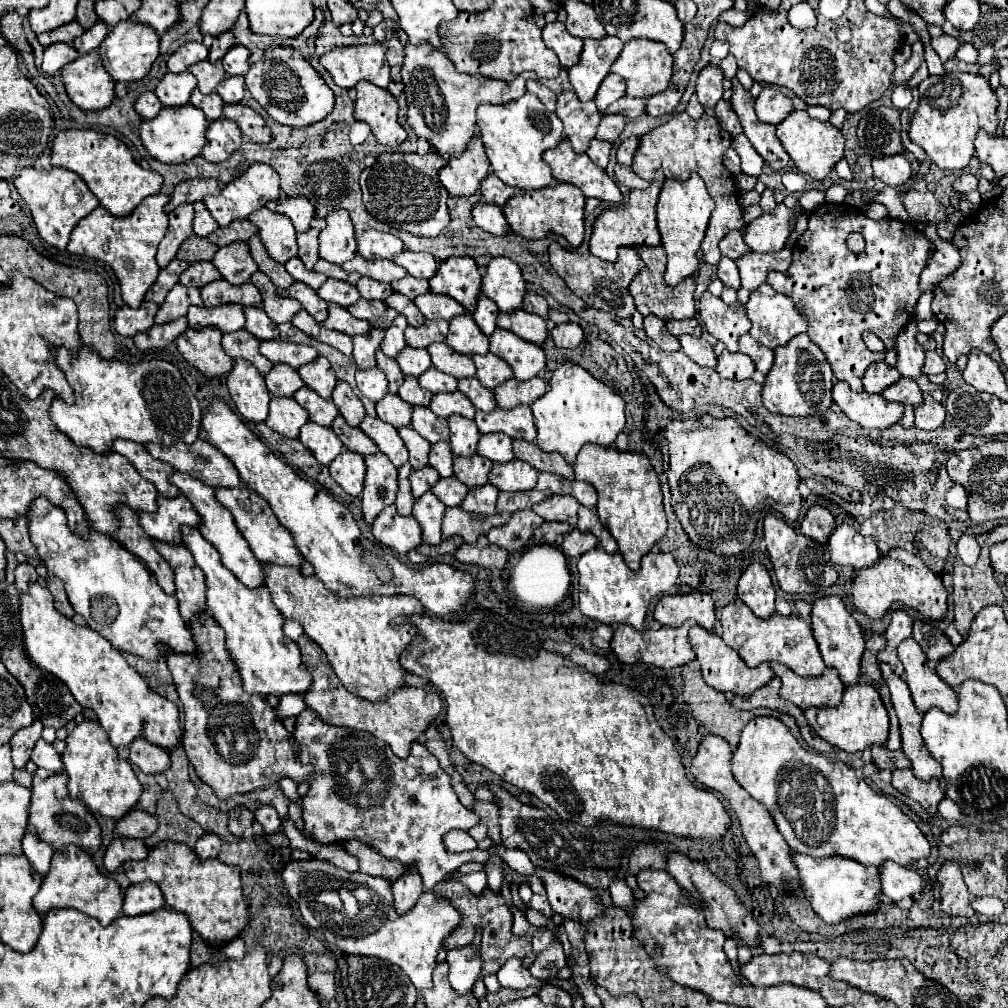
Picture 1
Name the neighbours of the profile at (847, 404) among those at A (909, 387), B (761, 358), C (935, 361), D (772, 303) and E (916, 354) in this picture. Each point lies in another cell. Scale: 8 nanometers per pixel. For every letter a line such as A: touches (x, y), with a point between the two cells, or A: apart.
A: touches (891, 401)
B: apart
C: apart
D: apart
E: apart

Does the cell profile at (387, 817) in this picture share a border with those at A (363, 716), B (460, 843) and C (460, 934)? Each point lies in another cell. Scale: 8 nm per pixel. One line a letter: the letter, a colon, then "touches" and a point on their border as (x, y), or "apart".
A: touches (363, 731)
B: touches (451, 851)
C: touches (438, 882)

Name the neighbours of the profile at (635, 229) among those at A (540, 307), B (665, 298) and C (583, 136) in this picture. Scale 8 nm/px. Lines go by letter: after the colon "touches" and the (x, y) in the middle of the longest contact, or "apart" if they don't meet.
A: apart
B: touches (647, 246)
C: apart

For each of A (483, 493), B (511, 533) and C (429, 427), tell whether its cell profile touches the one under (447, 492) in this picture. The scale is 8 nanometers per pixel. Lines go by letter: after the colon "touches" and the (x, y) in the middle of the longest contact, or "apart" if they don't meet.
A: touches (464, 497)
B: apart
C: apart

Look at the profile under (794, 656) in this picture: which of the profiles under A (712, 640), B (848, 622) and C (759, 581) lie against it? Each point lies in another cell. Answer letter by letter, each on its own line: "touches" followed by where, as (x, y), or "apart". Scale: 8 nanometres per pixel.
A: touches (741, 657)
B: touches (817, 644)
C: touches (752, 610)

